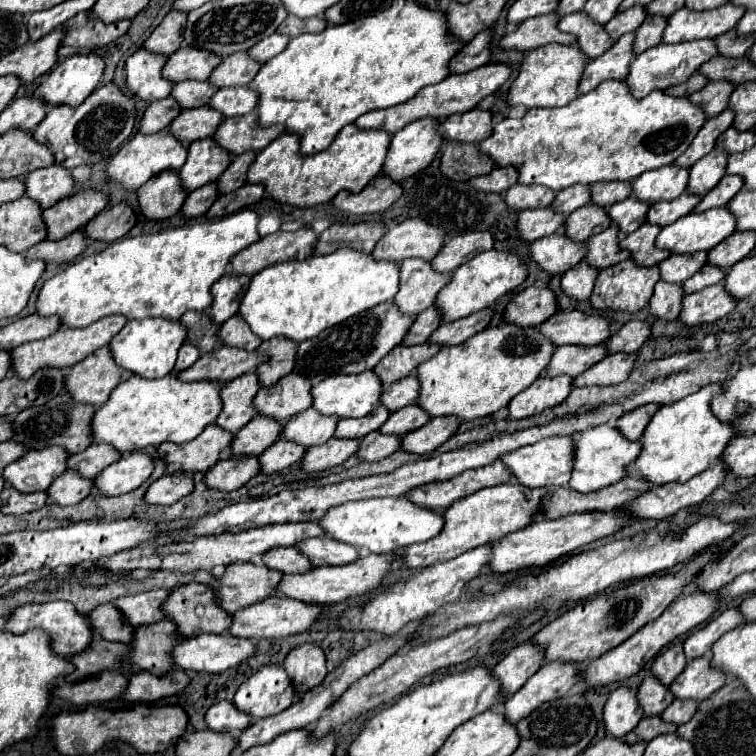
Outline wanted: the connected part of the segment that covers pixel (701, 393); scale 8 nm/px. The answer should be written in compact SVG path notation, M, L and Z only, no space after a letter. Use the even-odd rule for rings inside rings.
M719 383L707 385L693 395L679 399L673 405L663 405L647 425L643 433L643 451L629 465L629 475L643 477L653 485L663 485L669 481L685 483L691 477L703 473L715 459L719 459L725 447L737 437L735 423L723 423L711 411L711 401L721 395L723 387Z

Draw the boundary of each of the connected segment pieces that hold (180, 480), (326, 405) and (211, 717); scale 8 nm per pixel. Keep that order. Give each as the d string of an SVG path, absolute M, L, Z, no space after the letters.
M181 471L165 473L161 479L153 481L145 493L145 501L153 505L173 505L181 497L189 495L193 491L193 479L191 475L185 475Z
M373 371L359 375L333 375L311 389L313 409L321 415L365 417L379 405L381 381Z
M219 701L209 707L205 713L205 723L207 727L247 727L251 721L249 715L241 713L235 709L231 701Z

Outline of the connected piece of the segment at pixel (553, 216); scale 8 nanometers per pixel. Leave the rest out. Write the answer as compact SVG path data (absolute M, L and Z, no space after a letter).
M527 209L519 211L517 215L517 233L525 243L533 243L535 239L541 239L545 235L553 235L561 229L565 221L565 215L545 209Z

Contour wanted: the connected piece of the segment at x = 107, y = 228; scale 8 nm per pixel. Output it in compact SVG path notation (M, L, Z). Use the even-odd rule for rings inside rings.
M111 205L105 207L93 221L89 221L83 227L83 233L87 239L93 241L117 241L127 235L127 231L135 225L135 213L129 205Z

